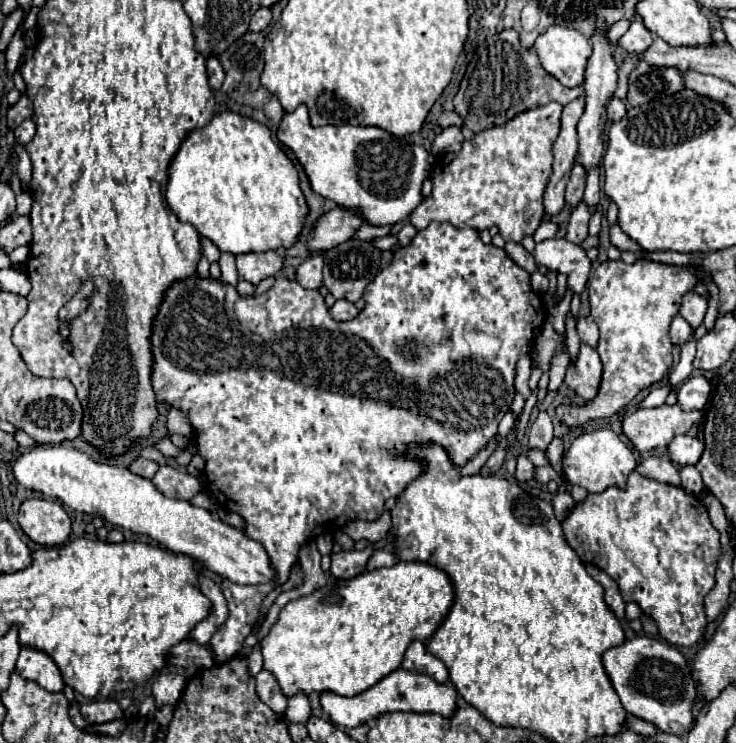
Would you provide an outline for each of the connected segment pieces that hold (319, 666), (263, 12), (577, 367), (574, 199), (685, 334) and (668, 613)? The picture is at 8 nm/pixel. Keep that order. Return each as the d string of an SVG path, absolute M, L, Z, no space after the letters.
M400 561L400 563L392 565L392 567L374 569L372 573L364 571L364 573L360 573L358 577L354 577L354 579L350 579L350 581L330 581L328 585L324 585L322 589L318 589L318 591L314 591L314 593L290 601L290 603L280 611L278 621L270 627L268 635L260 641L260 651L262 651L262 657L264 657L264 669L270 671L270 673L276 677L280 689L282 689L282 693L284 693L286 697L292 697L292 695L296 695L296 693L304 693L304 695L318 693L318 695L320 695L320 693L326 693L326 691L336 693L336 695L342 695L342 697L354 697L354 695L358 695L358 693L370 689L372 685L376 685L376 683L378 683L380 679L384 679L388 673L396 671L396 669L400 667L400 663L402 663L402 657L404 657L406 647L408 647L412 641L416 641L416 639L420 639L420 641L430 639L432 633L436 631L436 627L438 627L438 625L442 623L442 619L446 617L446 613L448 613L448 609L450 609L450 605L452 605L452 599L454 599L454 593L452 593L450 579L446 577L444 571L440 571L440 569L436 569L436 567L428 565L428 563L406 563L406 561Z
M258 9L254 15L252 15L252 21L250 21L250 31L262 31L270 25L272 21L272 13L270 9Z
M580 343L580 351L576 361L570 361L564 383L574 389L580 397L592 399L600 385L602 377L602 363L594 347Z
M574 165L566 187L566 205L574 211L582 203L582 195L584 195L584 169L580 169L580 165Z
M676 315L672 319L672 325L670 325L670 339L672 339L672 343L682 345L684 341L688 341L690 335L692 335L692 327L688 325L688 321L682 315Z
M634 471L628 477L624 491L612 487L576 503L564 517L562 531L582 563L594 565L602 571L606 571L608 565L608 575L618 583L624 603L636 603L646 615L650 615L658 623L662 639L672 645L694 645L702 637L706 627L704 597L714 587L714 571L720 557L720 533L710 523L708 511L698 497Z

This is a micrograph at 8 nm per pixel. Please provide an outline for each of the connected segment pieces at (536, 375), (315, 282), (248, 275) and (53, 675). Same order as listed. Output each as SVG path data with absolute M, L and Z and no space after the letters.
M546 321L544 327L542 327L542 331L540 331L540 335L538 335L538 339L536 339L536 349L538 349L538 367L532 369L532 375L530 375L530 381L528 381L530 391L534 391L534 389L538 387L538 381L540 381L540 377L542 377L542 373L548 371L550 357L562 349L560 341L562 341L562 337L556 335L556 331L552 329L552 323Z
M322 255L306 259L298 269L296 269L296 281L306 287L306 289L318 289L322 285Z
M264 251L264 253L242 253L236 255L238 275L254 285L270 275L278 275L282 271L282 257L278 251Z
M20 649L20 657L16 663L16 673L24 679L36 681L42 689L50 693L64 691L64 679L56 667L56 663L36 649Z

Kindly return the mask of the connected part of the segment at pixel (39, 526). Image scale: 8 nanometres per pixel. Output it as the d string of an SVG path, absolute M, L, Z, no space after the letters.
M28 499L18 513L22 531L40 545L62 545L70 537L70 517L56 501Z

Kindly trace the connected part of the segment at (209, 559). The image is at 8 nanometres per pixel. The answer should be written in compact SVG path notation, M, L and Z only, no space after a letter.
M38 445L30 451L22 451L10 461L10 467L24 489L58 499L74 511L98 515L116 527L148 535L162 547L190 555L210 571L234 583L258 585L268 583L274 577L268 555L258 541L248 539L244 531L214 519L210 511L200 509L190 501L166 497L150 479L138 477L130 469L112 463L96 463L86 453L62 445Z

